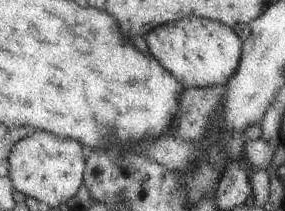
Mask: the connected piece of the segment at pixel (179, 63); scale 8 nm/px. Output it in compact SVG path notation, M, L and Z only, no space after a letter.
M185 17L154 28L146 36L152 56L186 87L226 86L241 62L243 42L232 27L202 17Z

